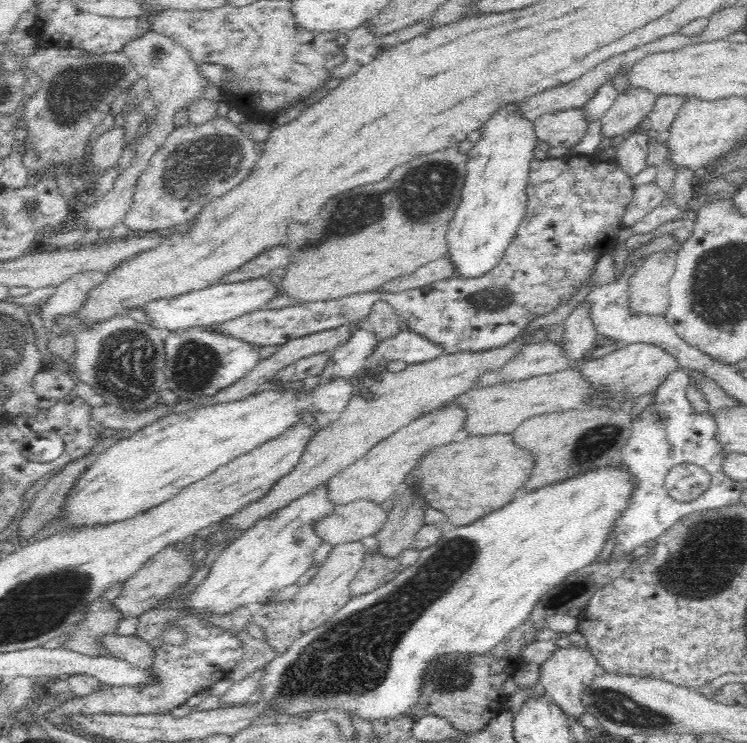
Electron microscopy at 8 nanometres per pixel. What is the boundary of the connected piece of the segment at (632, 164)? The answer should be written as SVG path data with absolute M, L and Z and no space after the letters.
M645 120L636 130L633 130L631 135L628 134L617 148L617 155L614 160L630 178L636 177L647 167L650 138L643 130L647 127Z

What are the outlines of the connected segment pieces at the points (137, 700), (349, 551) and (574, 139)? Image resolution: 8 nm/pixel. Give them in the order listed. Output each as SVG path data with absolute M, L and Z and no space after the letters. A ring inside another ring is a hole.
M173 607L154 608L144 612L138 618L139 624L135 635L141 637L152 649L154 649L154 662L150 666L150 675L152 682L144 684L144 686L110 686L104 684L97 692L89 696L72 698L68 702L64 702L62 706L58 706L57 710L52 710L46 719L53 721L61 719L61 717L74 715L96 715L96 714L170 714L170 711L181 705L192 696L198 693L207 693L207 688L211 687L218 679L222 679L234 668L234 665L242 658L244 651L243 645L235 635L226 633L218 626L212 625L205 620L200 620L198 617L186 616L177 614L177 610ZM168 625L179 626L181 630L187 633L188 639L183 646L172 646L162 641L162 635Z
M360 541L336 544L310 582L299 587L300 591L293 600L284 601L278 605L265 604L254 608L251 622L261 627L267 637L268 646L273 648L276 654L282 654L288 646L292 646L292 642L296 642L310 630L328 622L334 616L333 614L353 598L350 586L362 569L366 554L367 548Z
M582 108L560 110L542 114L534 121L534 130L536 137L550 147L570 150L586 136L588 122Z

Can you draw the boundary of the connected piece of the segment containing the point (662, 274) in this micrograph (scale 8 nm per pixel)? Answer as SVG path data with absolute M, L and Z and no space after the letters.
M670 248L649 254L630 278L632 313L661 315L670 302L668 283L676 268L677 253Z

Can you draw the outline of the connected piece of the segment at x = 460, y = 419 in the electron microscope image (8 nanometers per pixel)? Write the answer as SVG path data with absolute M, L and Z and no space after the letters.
M455 402L448 403L442 410L436 409L430 413L415 418L410 424L377 442L362 458L353 462L348 468L341 470L327 482L328 500L332 504L345 505L355 500L370 500L381 504L392 498L406 474L417 462L433 448L448 444L454 440L454 434L462 429L466 422L467 412Z

